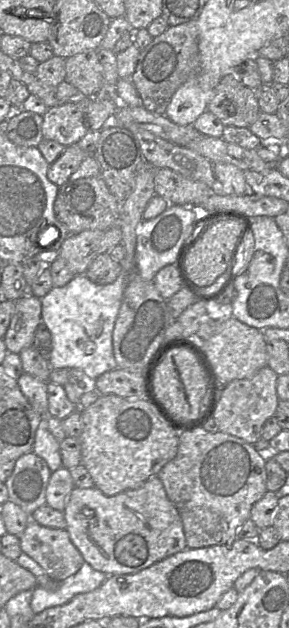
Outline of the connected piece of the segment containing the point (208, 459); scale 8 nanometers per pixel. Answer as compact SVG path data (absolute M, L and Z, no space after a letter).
M194 427L190 430L179 434L179 444L176 456L169 461L163 468L158 472L157 477L161 480L164 489L166 491L168 499L177 508L184 530L186 539L186 545L188 549L197 549L203 547L210 547L215 545L226 545L231 544L237 539L237 532L242 527L245 521L250 519L250 511L252 506L260 500L264 494L268 491L267 473L265 469L266 464L265 454L260 454L251 444L248 444L243 439L230 435L223 432L211 433L206 431L204 428Z

